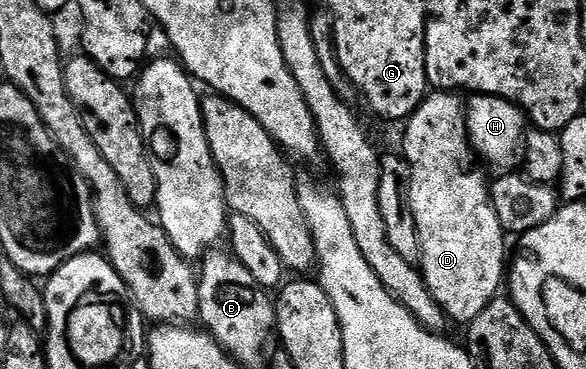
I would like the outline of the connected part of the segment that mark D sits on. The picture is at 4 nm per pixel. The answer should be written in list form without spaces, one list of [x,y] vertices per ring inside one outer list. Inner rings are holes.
[[[434,91],[425,96],[405,122],[402,157],[411,169],[408,198],[420,241],[420,270],[427,287],[451,320],[471,324],[503,288],[508,269],[505,233],[493,207],[489,178],[476,162],[465,131],[464,103],[455,92]]]

